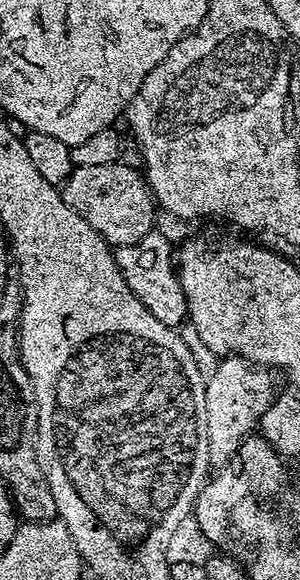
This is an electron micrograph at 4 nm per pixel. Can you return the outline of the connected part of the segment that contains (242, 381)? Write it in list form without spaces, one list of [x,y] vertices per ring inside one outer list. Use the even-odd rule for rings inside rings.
[[[231,355],[217,361],[220,362],[216,370],[207,374],[204,383],[208,464],[212,467],[224,465],[232,458],[244,438],[257,428],[262,411],[270,407],[272,398],[278,392],[277,386],[272,386],[273,374],[269,370]]]

